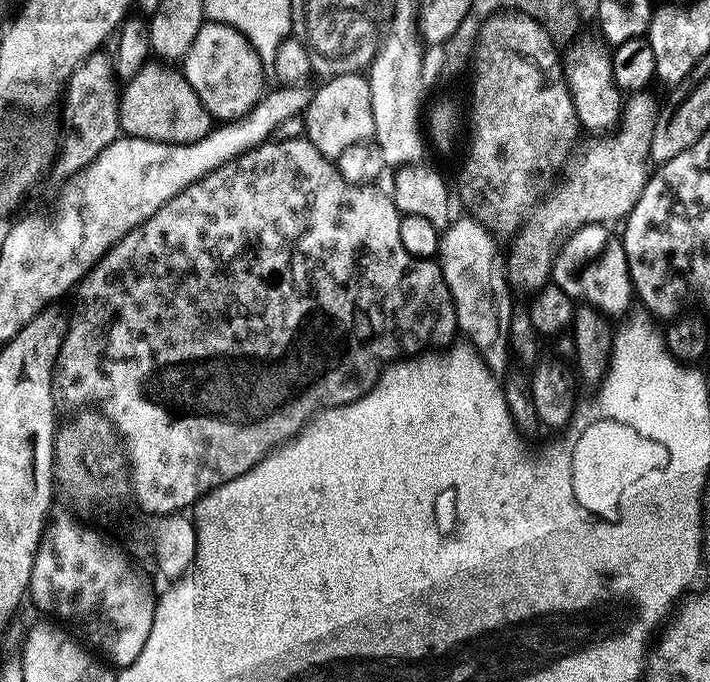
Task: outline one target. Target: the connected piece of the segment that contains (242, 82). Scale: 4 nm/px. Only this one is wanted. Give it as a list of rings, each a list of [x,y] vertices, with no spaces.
[[[206,22],[200,27],[198,38],[194,38],[194,42],[190,42],[190,50],[184,55],[182,71],[190,82],[190,86],[194,86],[202,106],[206,106],[208,113],[220,122],[237,120],[238,117],[246,115],[260,101],[266,91],[266,85],[264,85],[265,64],[258,58],[255,48],[250,46],[248,39],[238,30],[225,24]]]

